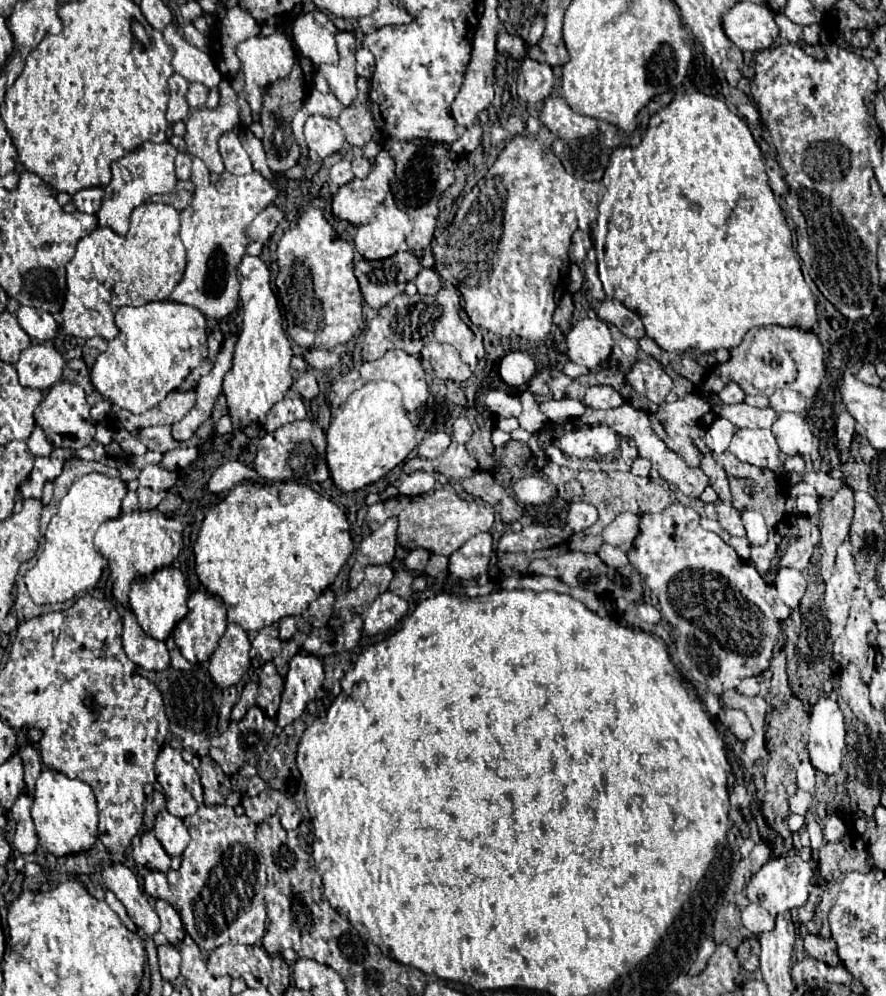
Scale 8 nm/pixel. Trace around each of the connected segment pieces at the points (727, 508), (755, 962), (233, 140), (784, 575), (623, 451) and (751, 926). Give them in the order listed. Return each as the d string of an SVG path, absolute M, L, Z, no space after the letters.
M717 501L715 507L717 507L717 515L719 515L717 521L721 523L721 527L731 537L745 537L745 527L741 523L741 513L733 505L727 505L723 501Z
M749 939L749 945L751 945L751 951L749 951L749 957L743 961L743 969L745 971L755 971L759 967L759 947L757 947L757 941L755 939Z
M227 133L223 135L223 139L219 139L219 151L225 163L225 169L233 175L247 175L253 171L251 167L251 159L247 155L247 151L243 149L243 145L239 143L235 133Z
M779 569L775 587L777 587L779 601L785 603L787 607L795 609L795 607L799 607L799 601L805 593L805 577L797 569Z
M621 437L621 439L619 439L619 459L617 459L617 467L629 471L629 469L631 469L631 463L633 463L637 457L639 457L639 453L637 453L635 441L629 439L629 437Z
M749 903L749 905L743 909L743 925L745 925L753 935L759 935L759 933L771 931L771 929L775 927L775 917L771 917L761 905Z

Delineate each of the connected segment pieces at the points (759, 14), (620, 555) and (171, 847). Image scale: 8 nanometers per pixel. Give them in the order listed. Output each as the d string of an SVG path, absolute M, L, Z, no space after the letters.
M735 3L723 17L723 29L741 51L763 51L779 37L773 13L757 3Z
M607 543L601 545L601 549L599 549L597 555L599 555L601 561L603 561L605 565L609 565L609 567L625 567L625 565L629 563L627 555L625 555L621 549L617 549L617 547L613 547L613 545L607 545Z
M161 811L155 819L153 835L165 849L169 857L179 857L183 855L185 847L189 845L189 833L187 827L179 817L173 817L169 811Z

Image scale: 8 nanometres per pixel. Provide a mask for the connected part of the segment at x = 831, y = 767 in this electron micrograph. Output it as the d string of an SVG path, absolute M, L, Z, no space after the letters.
M819 699L809 721L809 761L817 771L833 775L841 769L845 749L843 713L833 699Z

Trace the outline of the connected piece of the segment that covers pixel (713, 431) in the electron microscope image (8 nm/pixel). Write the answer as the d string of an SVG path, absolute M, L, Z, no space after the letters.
M715 417L713 423L707 427L705 443L713 453L725 453L735 431L737 431L737 427L733 423L729 423L723 417Z

